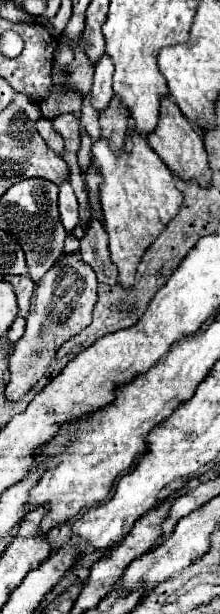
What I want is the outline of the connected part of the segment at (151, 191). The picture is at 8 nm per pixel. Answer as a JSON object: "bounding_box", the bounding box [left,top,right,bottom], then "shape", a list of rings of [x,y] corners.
{"bounding_box":[91,116,183,288],"shape":[[[127,116],[129,134],[133,140],[133,148],[115,152],[107,138],[97,138],[91,146],[93,164],[97,166],[103,182],[99,186],[99,200],[103,212],[103,224],[109,234],[109,252],[111,260],[119,268],[119,284],[129,288],[135,280],[137,262],[145,254],[145,250],[153,244],[161,228],[177,214],[183,194],[177,190],[173,182],[171,170],[163,164],[157,152],[147,144],[145,136],[135,130],[135,120]]]}

